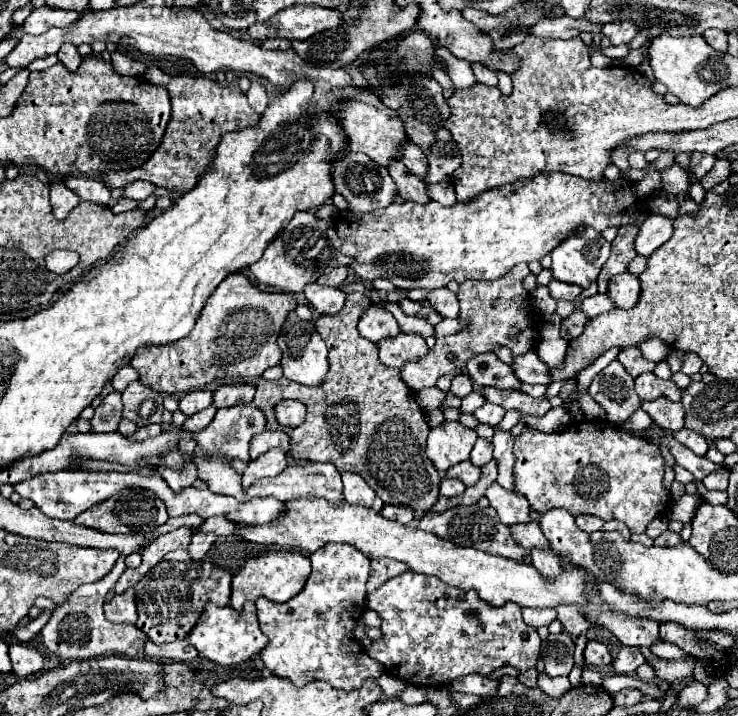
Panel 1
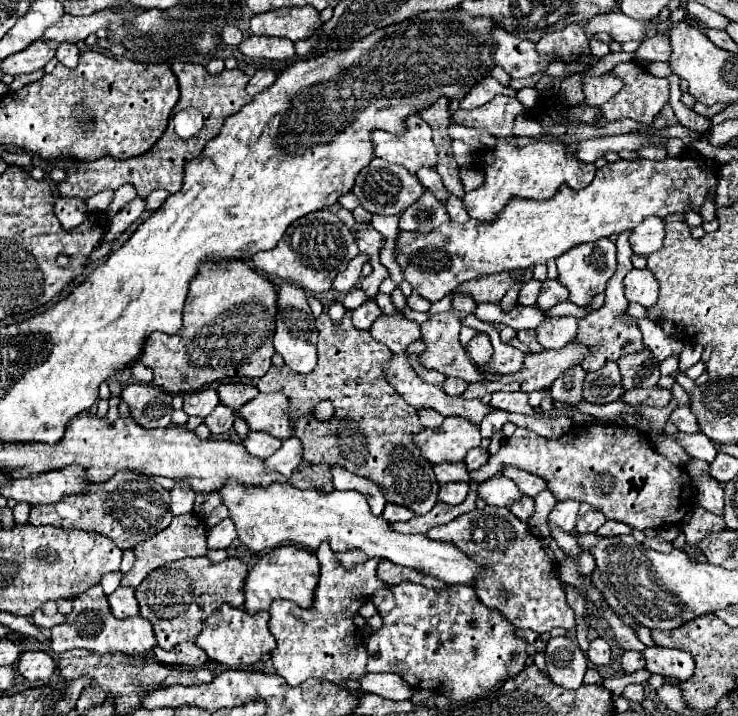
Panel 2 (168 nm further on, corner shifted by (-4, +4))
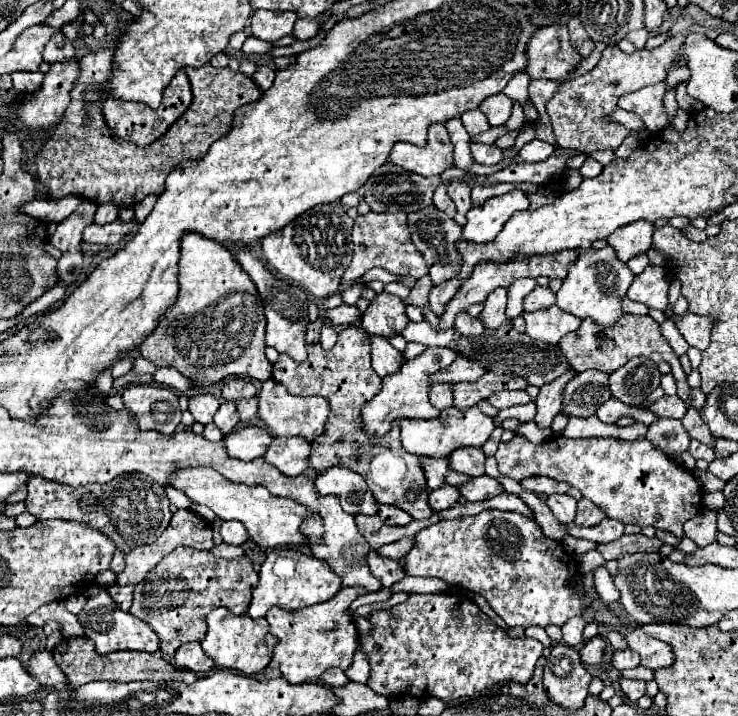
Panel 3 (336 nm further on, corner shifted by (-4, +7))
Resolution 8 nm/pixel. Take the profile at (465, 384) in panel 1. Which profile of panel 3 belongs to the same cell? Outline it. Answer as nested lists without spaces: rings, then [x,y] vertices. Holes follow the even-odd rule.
[[[432,384],[432,390],[430,390],[430,402],[438,408],[438,410],[444,410],[448,406],[452,406],[452,384]]]

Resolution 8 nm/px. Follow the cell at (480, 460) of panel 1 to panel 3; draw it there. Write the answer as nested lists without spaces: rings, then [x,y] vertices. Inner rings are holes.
[[[458,448],[450,456],[450,468],[462,472],[466,476],[482,476],[484,474],[484,452],[482,448]]]

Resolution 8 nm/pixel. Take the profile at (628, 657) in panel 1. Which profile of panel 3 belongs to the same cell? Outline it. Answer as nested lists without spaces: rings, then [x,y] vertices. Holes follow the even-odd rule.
[[[626,648],[626,650],[616,650],[614,652],[614,656],[612,656],[612,664],[614,664],[614,668],[616,670],[626,670],[626,668],[636,668],[636,666],[640,666],[640,658],[638,658],[638,654],[634,652],[634,650],[630,650],[630,648]]]

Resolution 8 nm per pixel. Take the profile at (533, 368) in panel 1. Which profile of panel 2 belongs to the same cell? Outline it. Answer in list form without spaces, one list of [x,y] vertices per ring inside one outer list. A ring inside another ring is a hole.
[[[494,331],[490,335],[492,335],[492,345],[494,345],[494,355],[486,365],[478,367],[478,371],[480,373],[500,373],[500,375],[520,371],[520,363],[524,361],[524,353],[502,343]]]

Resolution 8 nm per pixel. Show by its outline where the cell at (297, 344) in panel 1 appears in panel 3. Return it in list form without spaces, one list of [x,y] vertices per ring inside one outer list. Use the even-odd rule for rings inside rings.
[[[240,250],[236,254],[236,260],[242,264],[242,268],[248,272],[248,276],[256,282],[256,288],[264,300],[264,310],[266,310],[266,320],[268,320],[266,344],[276,348],[278,352],[288,354],[296,362],[304,362],[304,358],[308,358],[304,334],[306,334],[306,326],[310,322],[306,292],[302,288],[298,288],[296,284],[290,284],[286,280],[278,280],[270,270],[266,270],[266,266],[260,262],[260,258],[250,250]]]

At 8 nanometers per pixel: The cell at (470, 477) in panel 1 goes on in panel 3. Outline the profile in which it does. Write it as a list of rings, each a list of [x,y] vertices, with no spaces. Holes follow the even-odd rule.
[[[422,458],[422,468],[430,488],[440,488],[448,472],[448,458]]]

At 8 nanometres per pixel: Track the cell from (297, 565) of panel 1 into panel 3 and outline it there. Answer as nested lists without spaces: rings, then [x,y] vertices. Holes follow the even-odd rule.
[[[272,550],[262,562],[260,582],[254,588],[252,602],[248,608],[250,618],[262,618],[272,606],[284,610],[300,610],[330,600],[342,588],[342,580],[328,568],[326,562],[302,554],[299,550]]]

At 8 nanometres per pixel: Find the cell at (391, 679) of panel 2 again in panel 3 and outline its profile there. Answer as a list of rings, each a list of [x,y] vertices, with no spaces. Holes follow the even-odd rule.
[[[358,643],[358,652],[354,654],[354,660],[352,660],[352,666],[346,670],[346,676],[352,680],[352,682],[368,682],[370,678],[370,672],[368,672],[368,658],[362,654],[362,647]]]

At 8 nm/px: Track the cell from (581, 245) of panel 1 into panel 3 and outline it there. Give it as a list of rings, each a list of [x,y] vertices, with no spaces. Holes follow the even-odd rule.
[[[604,246],[600,250],[580,248],[576,262],[568,266],[568,276],[564,278],[562,288],[556,292],[556,306],[578,318],[594,318],[602,326],[612,326],[624,314],[620,308],[620,298],[626,294],[632,280],[632,270],[626,262],[616,258],[616,250],[612,250],[612,246]]]

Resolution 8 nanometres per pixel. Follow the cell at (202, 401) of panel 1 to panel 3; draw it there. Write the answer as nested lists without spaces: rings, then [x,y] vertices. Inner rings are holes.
[[[196,394],[196,396],[190,396],[190,408],[188,410],[192,412],[196,422],[208,424],[208,422],[212,422],[218,406],[220,406],[218,398],[214,398],[210,394]]]

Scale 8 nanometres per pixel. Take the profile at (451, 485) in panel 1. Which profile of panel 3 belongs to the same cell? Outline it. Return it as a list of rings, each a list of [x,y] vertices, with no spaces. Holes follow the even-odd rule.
[[[444,484],[444,486],[436,488],[436,490],[432,490],[430,506],[432,506],[432,510],[440,512],[440,510],[446,510],[446,508],[452,508],[458,502],[458,498],[460,498],[460,492],[456,490],[456,486]]]

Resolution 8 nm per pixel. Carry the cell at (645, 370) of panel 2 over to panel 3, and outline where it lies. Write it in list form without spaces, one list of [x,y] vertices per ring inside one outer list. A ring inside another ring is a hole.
[[[632,358],[610,374],[612,396],[630,406],[644,404],[658,386],[660,370],[650,358]]]

